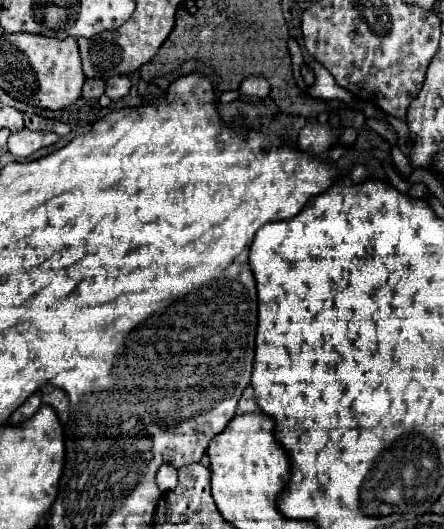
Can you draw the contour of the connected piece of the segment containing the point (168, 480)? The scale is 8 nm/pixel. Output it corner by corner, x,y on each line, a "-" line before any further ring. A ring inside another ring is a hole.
169,463
161,465
161,469
157,471
157,487
161,493
167,493
171,489
175,489
175,485
179,483
179,475
177,475
177,469

